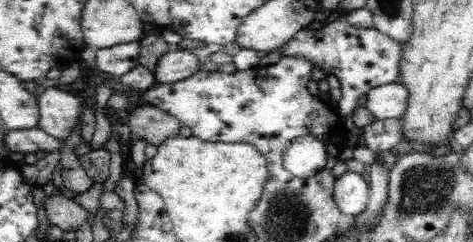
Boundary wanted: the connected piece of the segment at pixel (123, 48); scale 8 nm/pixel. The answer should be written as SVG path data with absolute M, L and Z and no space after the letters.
M140 41L96 50L96 67L115 78L139 65Z

